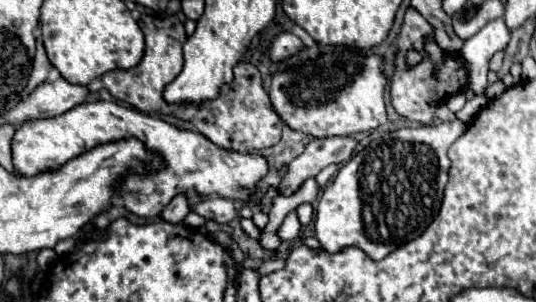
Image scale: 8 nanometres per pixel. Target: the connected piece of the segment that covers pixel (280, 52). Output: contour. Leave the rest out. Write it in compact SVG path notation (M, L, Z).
M285 31L285 33L275 37L271 51L269 51L269 57L271 57L273 63L281 63L281 61L297 55L301 49L305 49L305 43L295 33Z

